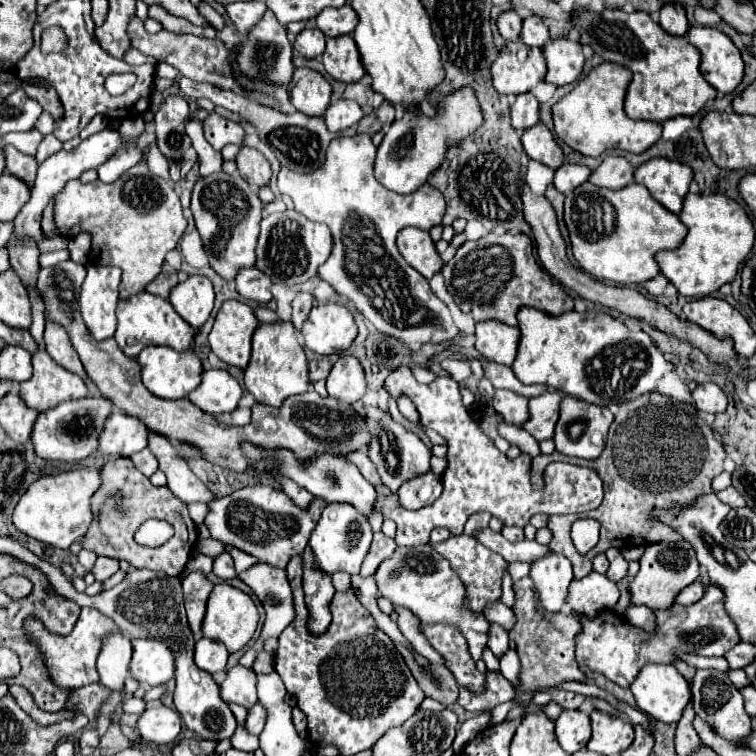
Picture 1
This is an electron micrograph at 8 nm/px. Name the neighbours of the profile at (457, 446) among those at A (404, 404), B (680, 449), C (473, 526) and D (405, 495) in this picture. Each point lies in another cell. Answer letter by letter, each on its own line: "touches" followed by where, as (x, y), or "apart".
A: touches (413, 403)
B: touches (574, 464)
C: touches (476, 512)
D: touches (423, 506)

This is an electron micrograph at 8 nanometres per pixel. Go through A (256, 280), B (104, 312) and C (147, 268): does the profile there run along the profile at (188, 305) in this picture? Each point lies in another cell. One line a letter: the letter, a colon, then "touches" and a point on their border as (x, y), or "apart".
A: apart
B: apart
C: apart

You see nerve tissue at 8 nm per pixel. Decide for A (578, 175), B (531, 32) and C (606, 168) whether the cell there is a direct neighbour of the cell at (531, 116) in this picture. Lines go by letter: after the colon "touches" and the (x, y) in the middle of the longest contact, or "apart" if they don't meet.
A: apart
B: apart
C: apart

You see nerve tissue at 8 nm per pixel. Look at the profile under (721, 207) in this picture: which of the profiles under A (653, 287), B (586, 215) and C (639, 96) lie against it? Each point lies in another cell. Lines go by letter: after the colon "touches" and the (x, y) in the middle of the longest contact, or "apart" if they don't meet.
A: touches (665, 276)
B: touches (673, 248)
C: apart

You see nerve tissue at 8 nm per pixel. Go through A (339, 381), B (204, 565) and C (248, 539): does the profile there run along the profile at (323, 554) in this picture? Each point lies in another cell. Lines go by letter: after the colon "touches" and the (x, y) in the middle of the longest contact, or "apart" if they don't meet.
A: apart
B: apart
C: touches (316, 524)

